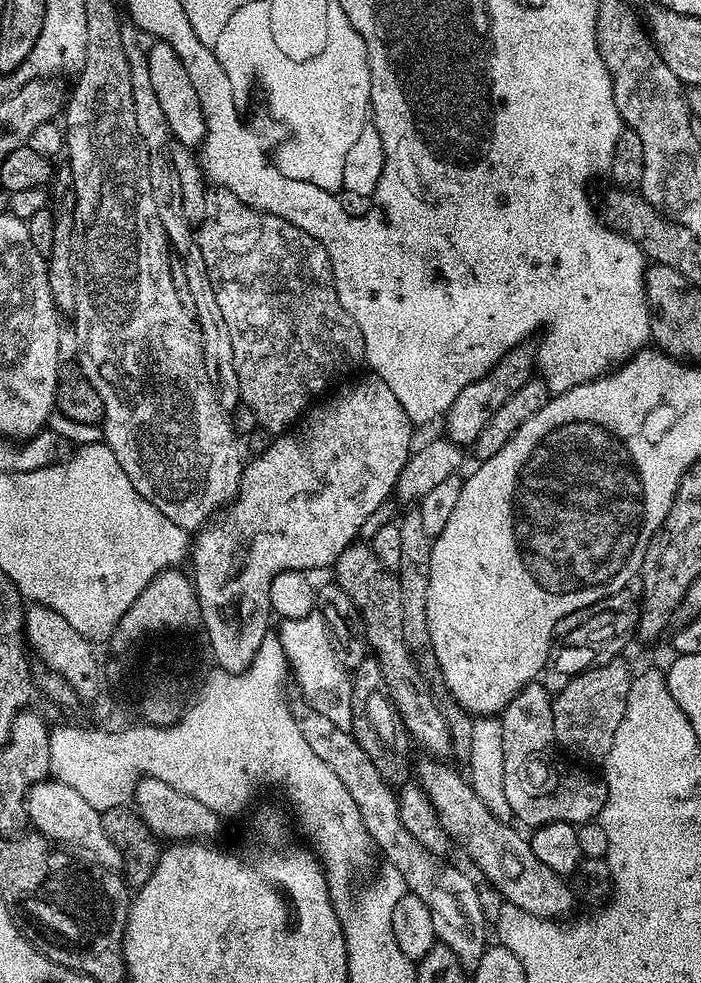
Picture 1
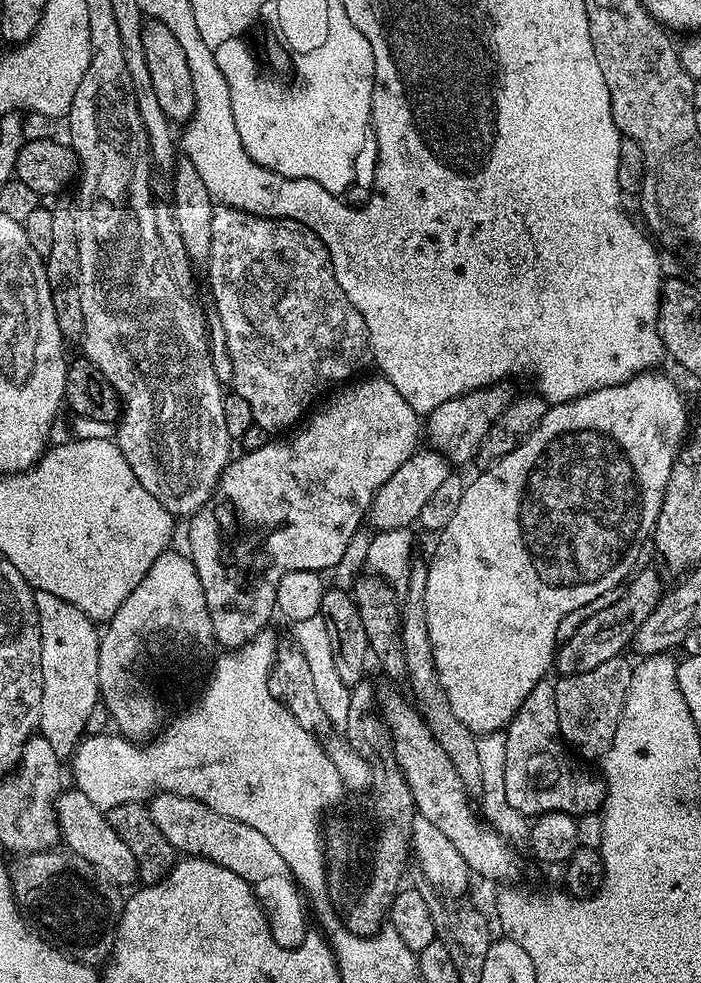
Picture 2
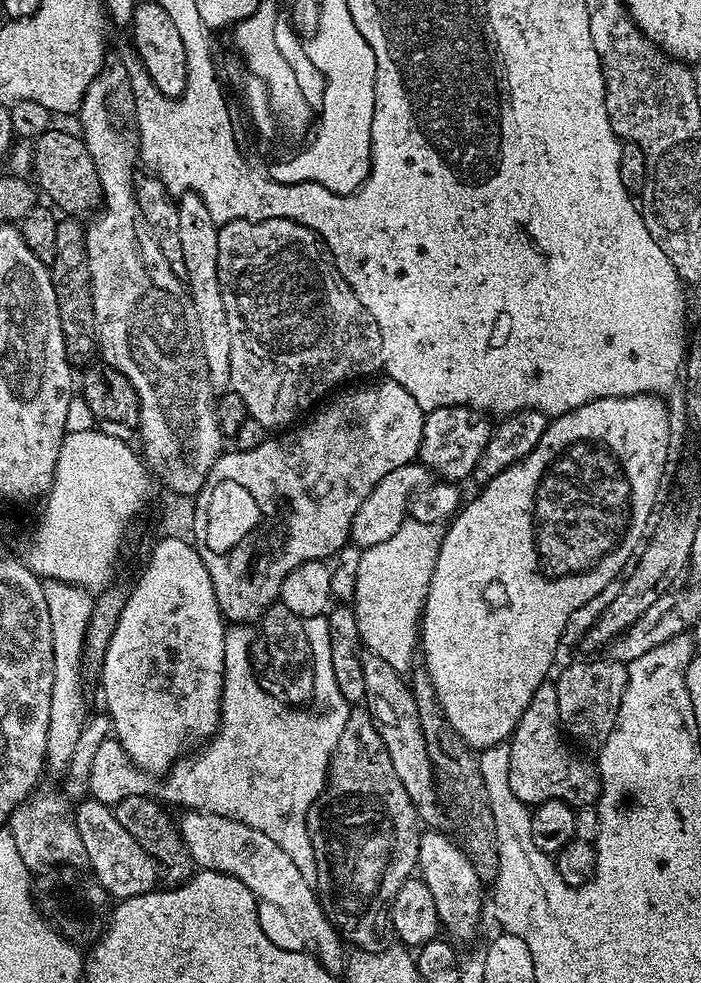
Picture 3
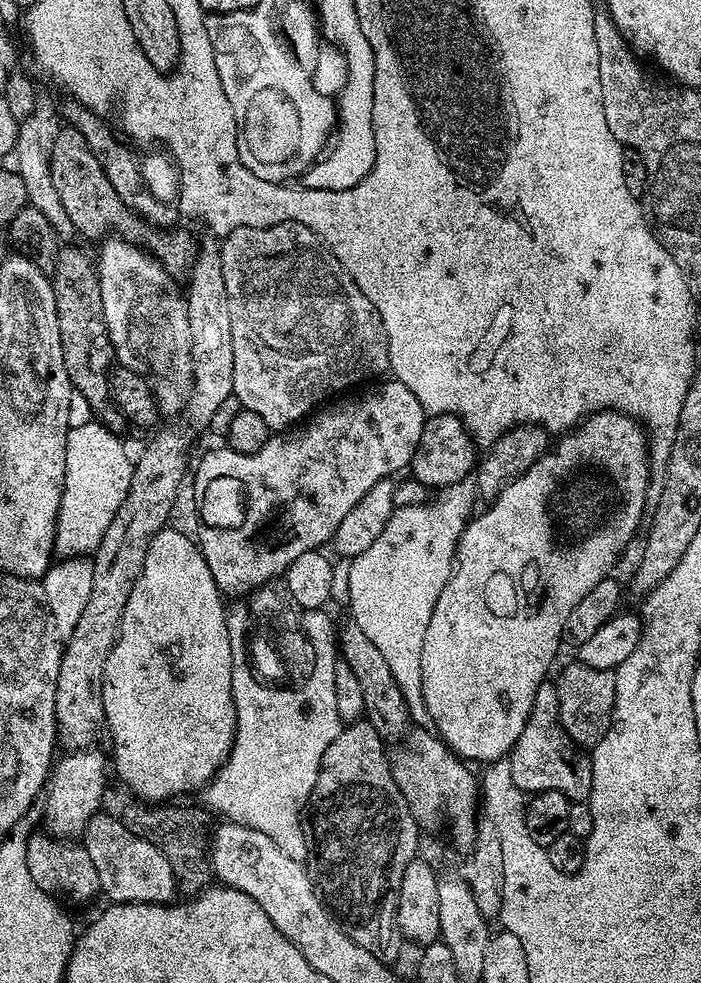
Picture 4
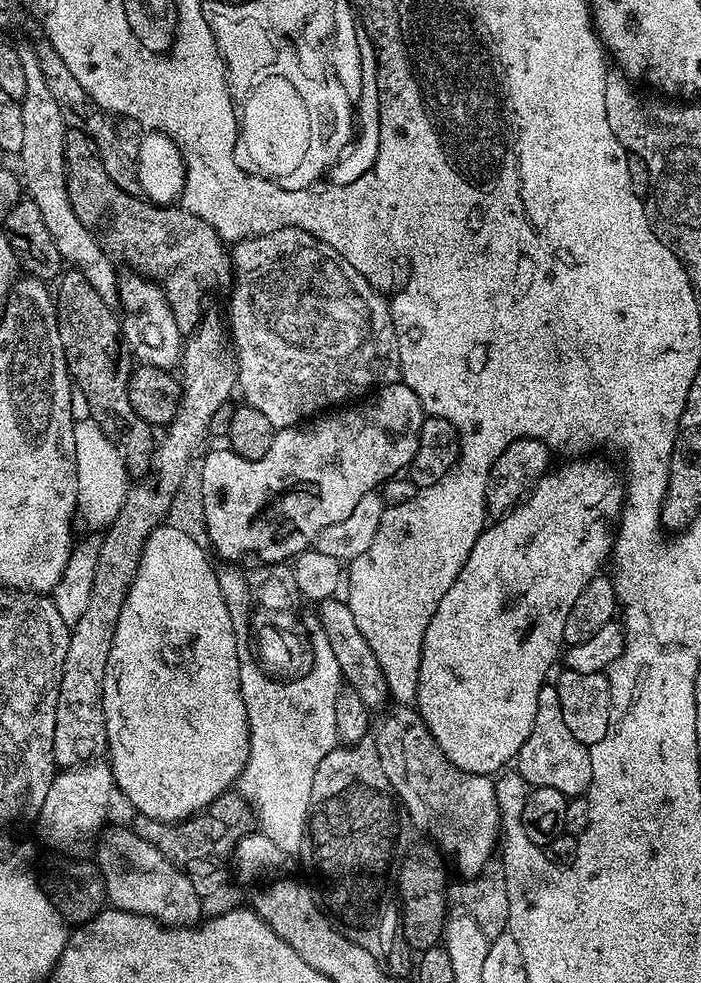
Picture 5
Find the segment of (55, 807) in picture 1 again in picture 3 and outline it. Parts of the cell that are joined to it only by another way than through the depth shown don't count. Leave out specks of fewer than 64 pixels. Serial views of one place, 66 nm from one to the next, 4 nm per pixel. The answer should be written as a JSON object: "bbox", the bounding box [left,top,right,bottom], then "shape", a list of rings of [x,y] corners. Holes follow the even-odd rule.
{"bbox":[74,798,157,901],"shape":[[[94,798],[81,799],[75,806],[74,823],[78,834],[82,834],[82,846],[86,846],[87,867],[94,879],[107,890],[109,897],[122,901],[153,891],[157,887],[156,859],[148,856],[146,850],[142,850],[142,846],[134,842],[130,830],[126,830],[126,826],[118,822],[115,811]]]}

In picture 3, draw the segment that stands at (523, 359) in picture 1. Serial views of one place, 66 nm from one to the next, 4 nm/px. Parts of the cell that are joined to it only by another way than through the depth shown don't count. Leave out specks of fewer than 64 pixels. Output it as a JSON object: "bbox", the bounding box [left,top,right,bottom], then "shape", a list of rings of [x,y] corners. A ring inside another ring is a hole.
{"bbox":[419,404,493,482],"shape":[[[447,404],[427,413],[422,426],[419,463],[441,481],[461,482],[475,473],[478,458],[482,458],[482,450],[486,450],[486,442],[492,436],[493,427],[493,421],[485,413],[462,404]]]}

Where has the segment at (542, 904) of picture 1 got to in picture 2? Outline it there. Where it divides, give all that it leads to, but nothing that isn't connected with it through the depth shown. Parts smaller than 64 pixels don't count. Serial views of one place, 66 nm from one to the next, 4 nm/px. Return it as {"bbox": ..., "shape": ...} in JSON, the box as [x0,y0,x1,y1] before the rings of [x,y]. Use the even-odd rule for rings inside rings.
{"bbox":[376,686,520,886],"shape":[[[392,686],[388,693],[377,691],[376,706],[384,725],[392,735],[392,749],[396,755],[396,767],[410,786],[412,800],[419,816],[427,818],[446,838],[462,858],[466,858],[469,873],[481,876],[484,880],[497,880],[497,885],[512,886],[520,876],[520,852],[515,843],[507,840],[491,824],[472,809],[473,797],[468,795],[454,762],[446,758],[446,750],[438,746],[434,734],[428,729],[420,712],[410,703],[409,697]],[[409,702],[409,705],[408,705]],[[477,816],[477,817],[476,817]]]}

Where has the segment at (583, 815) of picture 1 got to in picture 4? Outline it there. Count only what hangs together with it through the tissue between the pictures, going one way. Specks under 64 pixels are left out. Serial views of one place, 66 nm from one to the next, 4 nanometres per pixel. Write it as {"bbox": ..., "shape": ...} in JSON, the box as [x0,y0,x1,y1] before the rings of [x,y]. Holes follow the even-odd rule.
{"bbox":[510,682,592,802],"shape":[[[545,682],[538,686],[538,694],[534,694],[534,706],[530,706],[530,718],[526,718],[526,726],[522,726],[522,734],[510,753],[510,770],[514,774],[514,786],[521,788],[525,794],[558,790],[558,794],[562,794],[570,802],[587,801],[592,789],[592,761],[568,737],[562,726],[555,683]]]}

